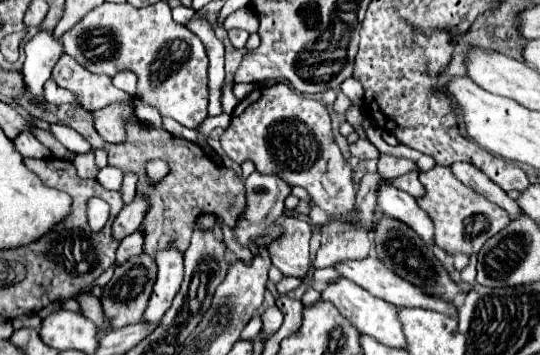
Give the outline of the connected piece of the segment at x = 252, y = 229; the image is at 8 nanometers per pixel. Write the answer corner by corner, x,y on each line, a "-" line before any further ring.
252,172
244,184
246,208
232,226
232,232
236,242
248,248
276,224
284,212
284,198
290,194
290,186
276,180
276,176
260,176
260,172

